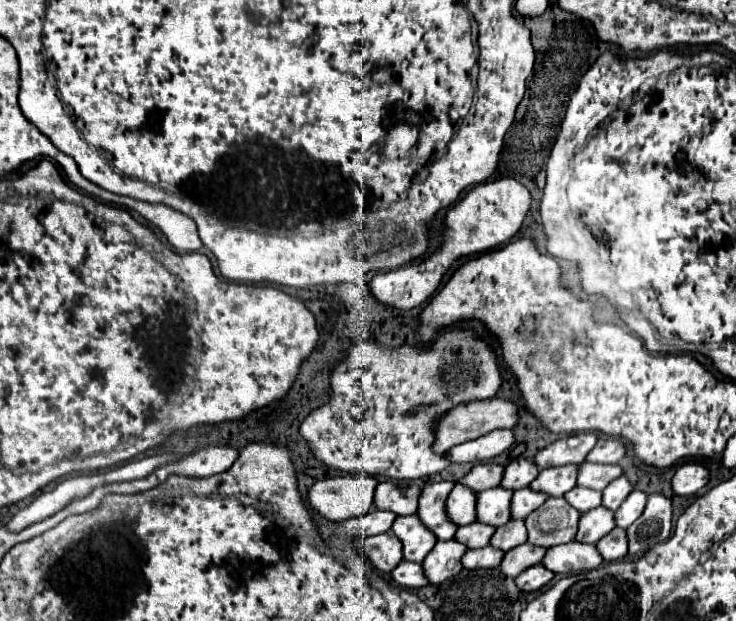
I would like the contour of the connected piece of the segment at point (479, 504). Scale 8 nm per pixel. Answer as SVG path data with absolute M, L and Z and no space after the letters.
M494 487L476 493L476 521L492 527L500 527L510 519L510 495L512 491Z

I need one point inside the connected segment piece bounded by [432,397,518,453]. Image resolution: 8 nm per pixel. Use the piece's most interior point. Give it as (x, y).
(466, 421)

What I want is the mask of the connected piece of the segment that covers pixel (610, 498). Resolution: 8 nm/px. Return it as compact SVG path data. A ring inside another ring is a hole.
M618 477L602 491L602 505L610 511L616 511L630 491L632 491L630 481L626 477Z

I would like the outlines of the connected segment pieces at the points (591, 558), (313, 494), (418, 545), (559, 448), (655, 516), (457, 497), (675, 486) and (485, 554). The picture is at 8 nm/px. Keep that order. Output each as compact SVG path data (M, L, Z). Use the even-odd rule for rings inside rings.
M570 541L564 545L550 547L542 559L542 565L556 575L570 575L578 571L594 569L602 563L602 557L598 555L594 545Z
M342 475L342 477L322 479L310 487L308 505L312 511L316 511L318 515L330 521L360 517L372 509L372 497L374 497L376 485L378 485L378 479L370 479L370 475Z
M416 515L396 517L392 523L392 533L402 541L402 559L412 563L422 563L424 557L436 545L436 539L426 527L422 527Z
M574 433L570 437L562 437L542 451L536 453L534 463L538 463L538 469L546 467L560 467L560 465L578 465L586 459L588 451L596 445L598 437L594 433Z
M648 495L644 513L626 529L628 555L640 555L660 541L666 541L672 531L672 505L662 495Z
M454 485L446 499L446 515L456 525L474 523L474 491L462 485Z
M686 463L676 471L672 479L672 491L676 495L694 495L706 483L708 483L708 471L698 463Z
M492 547L482 549L468 549L462 557L464 569L494 569L502 561L504 551L494 551Z

